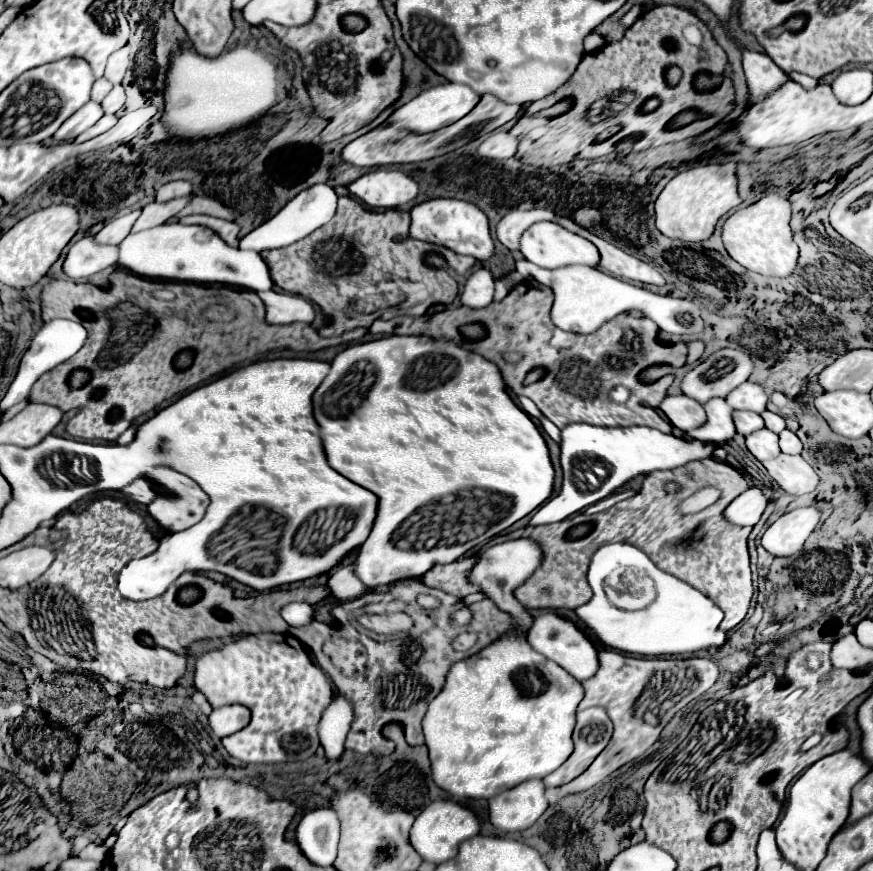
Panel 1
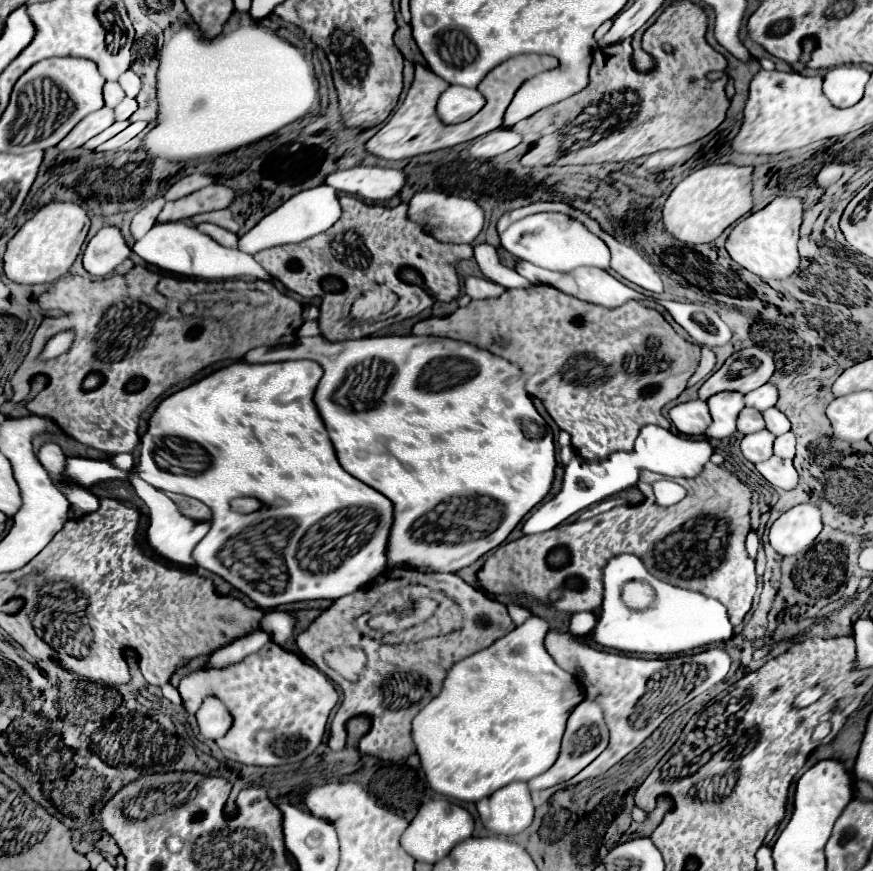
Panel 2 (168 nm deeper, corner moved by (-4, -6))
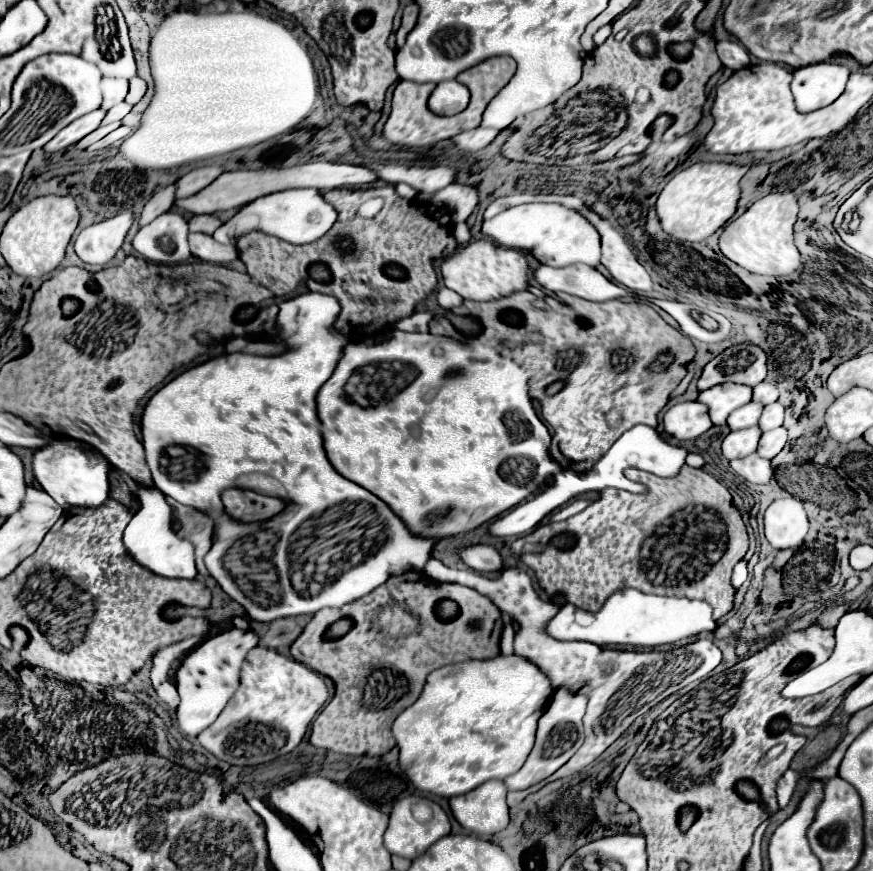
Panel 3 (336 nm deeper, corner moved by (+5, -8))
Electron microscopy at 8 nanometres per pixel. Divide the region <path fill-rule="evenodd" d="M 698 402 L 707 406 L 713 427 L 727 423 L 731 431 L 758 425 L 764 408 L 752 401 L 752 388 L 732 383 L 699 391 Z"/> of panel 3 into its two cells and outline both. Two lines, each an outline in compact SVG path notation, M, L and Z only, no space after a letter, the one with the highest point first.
M719 384L698 394L698 402L707 406L713 427L726 424L729 413L750 401L752 388L740 384Z
M750 401L729 413L726 420L727 426L731 431L735 431L758 425L763 408L762 404Z

